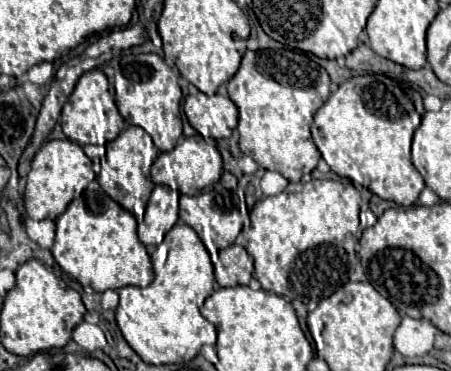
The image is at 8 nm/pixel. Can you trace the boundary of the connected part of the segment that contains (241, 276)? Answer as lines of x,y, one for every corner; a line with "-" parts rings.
230,244
228,248
220,250
218,256
220,261
214,264
214,273
220,287
250,282
254,270
253,259
242,246

